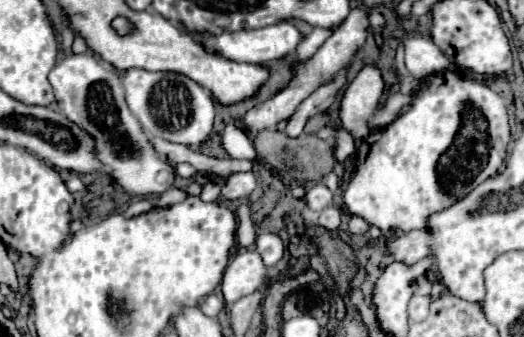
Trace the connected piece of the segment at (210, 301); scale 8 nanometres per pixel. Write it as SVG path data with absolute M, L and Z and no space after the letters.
M208 294L202 302L200 302L200 310L206 314L206 316L218 316L218 312L224 308L224 300L218 298L216 294Z

